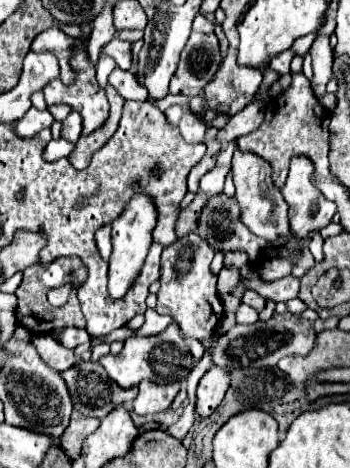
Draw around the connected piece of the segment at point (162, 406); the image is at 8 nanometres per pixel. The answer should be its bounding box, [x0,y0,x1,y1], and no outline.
[133,381,181,415]

